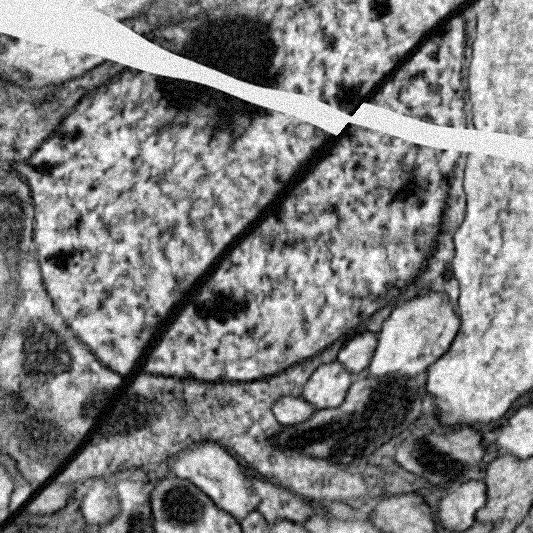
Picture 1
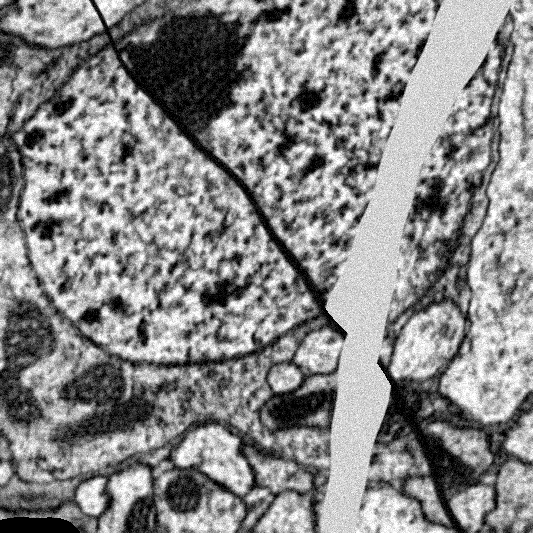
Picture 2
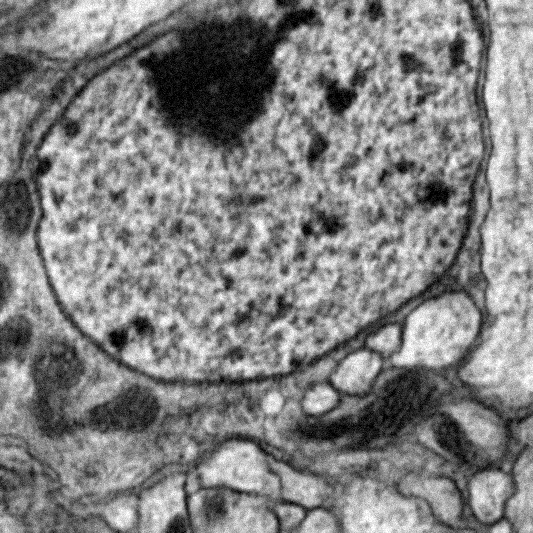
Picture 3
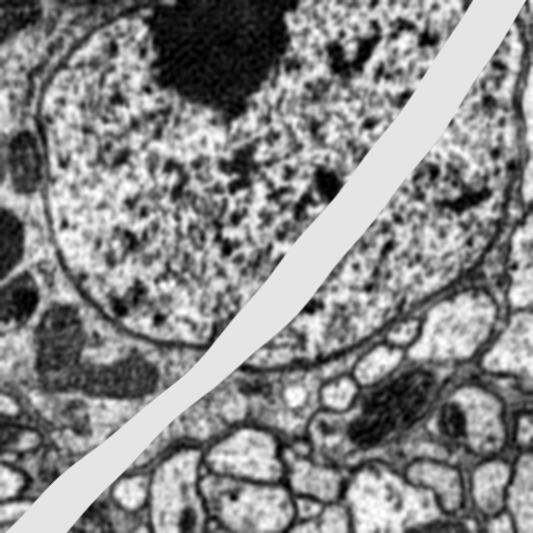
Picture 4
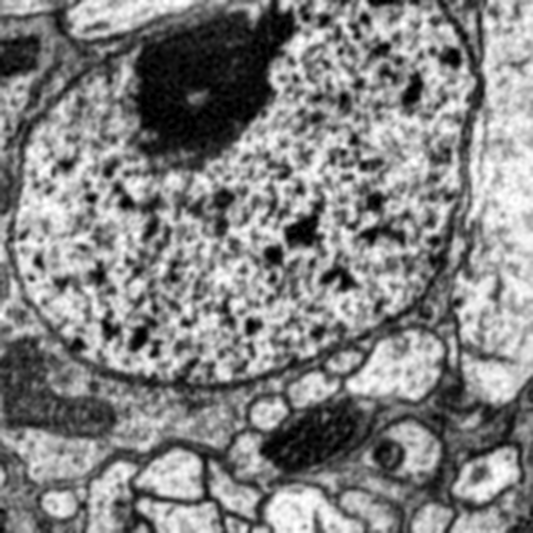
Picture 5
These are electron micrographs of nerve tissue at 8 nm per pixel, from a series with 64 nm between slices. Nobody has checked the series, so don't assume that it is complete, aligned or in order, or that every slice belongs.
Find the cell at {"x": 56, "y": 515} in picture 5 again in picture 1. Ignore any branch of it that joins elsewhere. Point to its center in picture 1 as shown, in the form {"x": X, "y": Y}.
{"x": 101, "y": 506}

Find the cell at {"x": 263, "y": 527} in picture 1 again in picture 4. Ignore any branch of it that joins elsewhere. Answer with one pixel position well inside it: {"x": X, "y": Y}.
{"x": 307, "y": 508}

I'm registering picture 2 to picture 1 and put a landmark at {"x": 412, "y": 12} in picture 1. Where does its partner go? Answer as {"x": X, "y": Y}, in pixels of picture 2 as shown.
{"x": 376, "y": 9}

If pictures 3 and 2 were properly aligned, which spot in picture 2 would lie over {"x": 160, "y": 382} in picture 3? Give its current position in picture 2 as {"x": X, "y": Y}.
{"x": 129, "y": 361}

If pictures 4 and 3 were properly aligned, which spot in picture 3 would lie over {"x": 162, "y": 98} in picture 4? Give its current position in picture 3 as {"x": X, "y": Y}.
{"x": 159, "y": 137}

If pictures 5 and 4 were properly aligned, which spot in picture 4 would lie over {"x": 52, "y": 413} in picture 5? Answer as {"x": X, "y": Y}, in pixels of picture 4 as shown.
{"x": 91, "y": 377}

